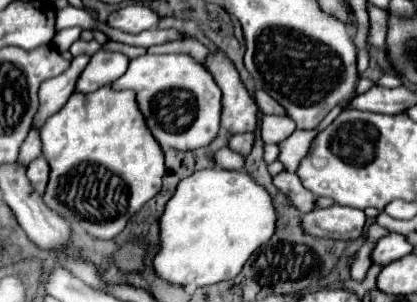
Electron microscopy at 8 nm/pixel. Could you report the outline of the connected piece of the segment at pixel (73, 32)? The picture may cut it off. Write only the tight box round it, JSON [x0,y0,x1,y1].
[53,26,83,52]

